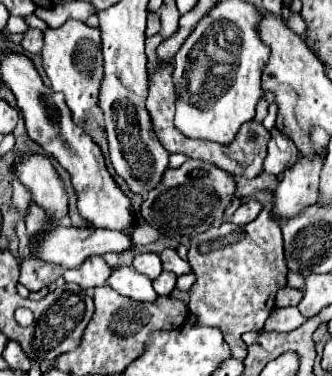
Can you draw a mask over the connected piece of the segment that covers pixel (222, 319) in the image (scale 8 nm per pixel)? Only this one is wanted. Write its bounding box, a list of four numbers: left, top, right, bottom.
[188,205,288,359]

